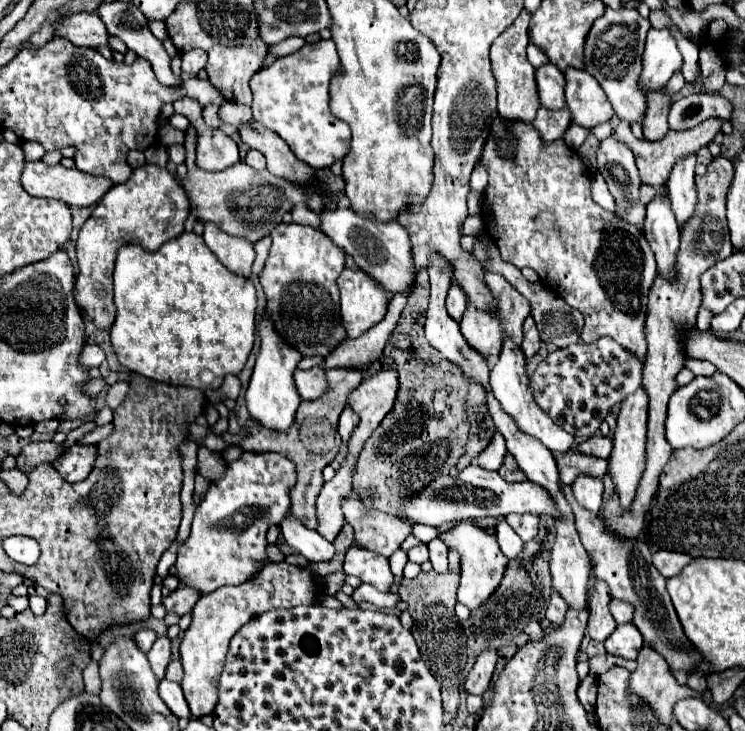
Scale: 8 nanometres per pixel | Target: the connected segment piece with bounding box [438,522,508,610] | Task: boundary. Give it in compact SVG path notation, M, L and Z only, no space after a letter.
M458 522L454 528L440 532L438 538L452 550L458 552L460 556L460 568L462 568L462 578L460 578L460 588L458 588L458 602L468 606L470 610L476 610L488 596L498 588L504 568L508 564L508 558L502 554L496 534L488 534L482 526L474 522Z

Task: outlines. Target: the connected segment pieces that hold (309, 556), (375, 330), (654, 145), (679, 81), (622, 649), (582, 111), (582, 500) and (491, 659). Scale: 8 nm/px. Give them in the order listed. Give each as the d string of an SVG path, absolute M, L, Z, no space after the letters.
M290 514L284 518L284 522L280 524L282 536L286 540L286 544L296 552L302 554L308 562L324 562L324 560L332 560L334 556L334 546L322 538L316 530L308 530L306 526L302 526L296 518L292 518Z
M396 294L388 306L386 316L378 324L374 324L370 330L366 330L358 338L344 340L340 344L340 348L336 348L336 352L332 352L328 358L324 358L320 367L324 370L348 368L352 364L356 366L356 364L362 364L366 360L374 360L374 356L380 356L388 336L392 334L394 326L398 324L402 310L404 310L404 294Z
M708 118L708 120L704 120L704 124L698 124L692 130L684 130L684 132L672 132L672 130L668 130L668 134L664 136L664 140L660 140L660 142L648 142L648 140L634 138L634 134L632 134L632 130L630 130L630 126L628 126L626 120L616 122L612 134L620 142L624 142L624 144L628 144L632 148L632 152L636 156L636 166L638 166L642 184L660 186L660 184L664 184L668 180L668 174L670 174L672 166L678 162L678 158L684 158L684 156L688 156L692 152L698 152L702 146L708 146L716 138L716 134L722 130L724 122L726 122L724 118Z
M681 71L676 72L668 83L665 85L664 90L671 96L679 92L685 86L685 79Z
M618 624L612 636L608 636L608 640L604 642L604 646L608 654L614 654L626 660L634 660L640 648L644 646L644 642L634 624Z
M572 66L564 72L564 76L566 103L574 124L594 128L606 120L612 120L612 106L608 104L600 84L596 84L596 78Z
M580 476L574 484L572 484L572 494L578 500L580 506L588 508L590 512L598 512L602 506L602 480L596 480L592 476Z
M488 650L488 652L482 652L478 658L476 658L476 664L474 668L470 670L468 678L466 678L466 692L468 694L484 694L488 690L488 684L490 684L490 678L492 678L492 672L494 672L494 664L496 664L496 652Z

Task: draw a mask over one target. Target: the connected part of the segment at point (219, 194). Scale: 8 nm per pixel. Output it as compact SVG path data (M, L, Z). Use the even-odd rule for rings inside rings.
M196 128L186 130L186 166L188 166L188 178L182 182L188 200L192 204L192 210L196 212L200 222L214 222L220 226L220 230L232 234L232 236L244 236L250 242L256 242L264 236L268 236L280 222L286 212L290 212L296 204L306 204L308 196L302 188L296 184L272 176L268 170L252 170L246 162L238 162L228 170L222 172L202 172L194 164L194 152L196 152Z

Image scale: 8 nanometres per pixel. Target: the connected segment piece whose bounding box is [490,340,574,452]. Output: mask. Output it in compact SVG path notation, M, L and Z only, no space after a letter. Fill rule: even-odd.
M510 340L504 342L502 352L500 352L500 360L498 364L490 370L490 386L492 386L492 394L496 396L496 400L502 404L504 412L508 412L508 416L514 420L514 424L524 432L534 436L536 440L540 440L548 450L552 452L568 452L574 448L574 436L564 432L560 426L556 426L546 412L542 412L530 390L528 390L528 376L524 372L524 356L522 352L514 352L514 344Z

